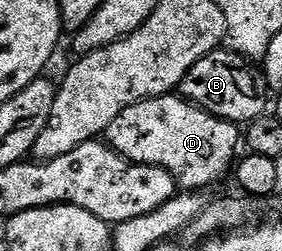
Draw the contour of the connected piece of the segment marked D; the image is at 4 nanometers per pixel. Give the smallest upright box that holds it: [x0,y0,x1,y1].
[107,94,239,190]

